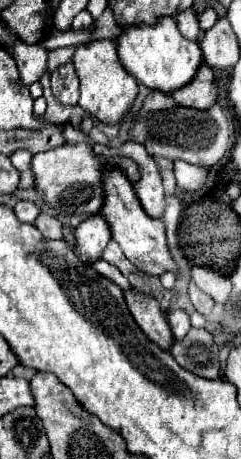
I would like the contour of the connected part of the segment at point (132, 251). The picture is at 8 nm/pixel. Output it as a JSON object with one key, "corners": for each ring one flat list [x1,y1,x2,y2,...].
{"corners":[[118,170,106,172,106,204,102,206,100,214,108,220,110,230,112,230,112,238,120,244,124,256,138,270,152,274,152,276,162,276,164,272,174,272,176,276,180,276,180,270,178,270,178,266,170,254,168,242,166,242,164,222,150,220,150,216,146,216,144,208,138,202,138,196,136,196,132,184]]}

